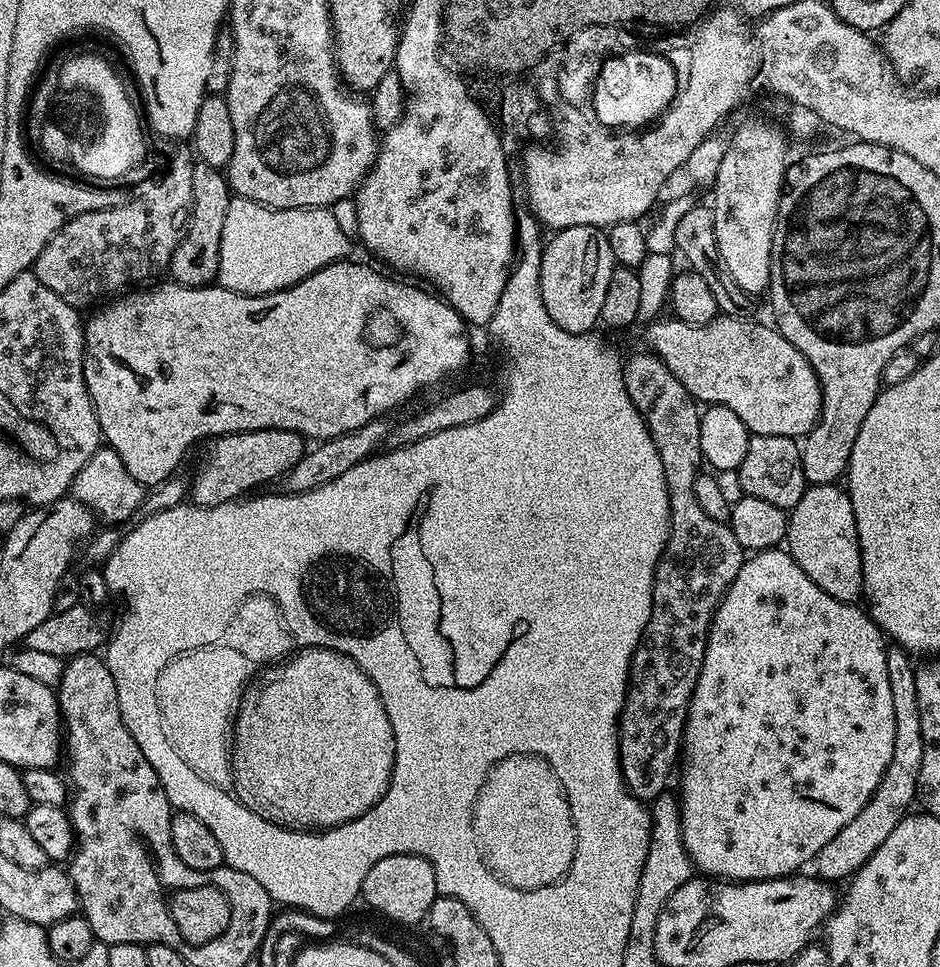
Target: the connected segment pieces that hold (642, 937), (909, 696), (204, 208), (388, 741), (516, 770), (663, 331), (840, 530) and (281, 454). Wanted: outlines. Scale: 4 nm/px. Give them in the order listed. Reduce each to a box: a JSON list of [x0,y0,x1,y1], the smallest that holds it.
[[629,790,694,945],[811,646,922,882],[170,163,234,288],[232,647,394,830],[465,752,579,895],[647,314,822,438],[786,484,864,604],[190,428,306,508]]

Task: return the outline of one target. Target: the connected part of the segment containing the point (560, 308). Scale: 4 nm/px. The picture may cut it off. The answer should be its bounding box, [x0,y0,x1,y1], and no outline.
[540,226,614,334]

